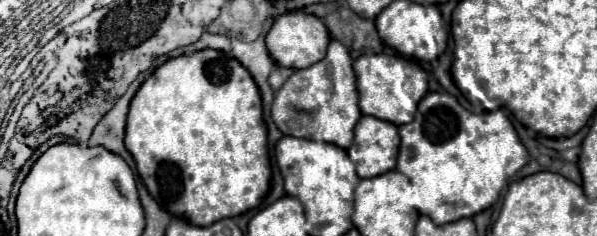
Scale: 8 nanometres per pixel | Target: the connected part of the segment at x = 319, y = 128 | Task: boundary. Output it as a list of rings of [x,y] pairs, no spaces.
[[[331,40],[327,56],[321,62],[305,70],[297,70],[283,84],[283,88],[275,92],[271,116],[285,136],[327,142],[347,150],[351,146],[351,132],[361,118],[353,60],[349,56],[349,50],[343,48],[343,44],[339,44],[337,40]]]

